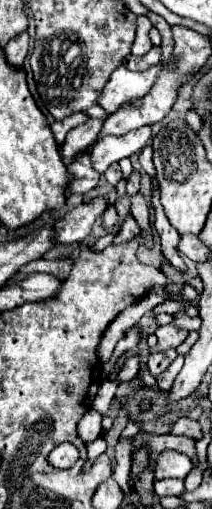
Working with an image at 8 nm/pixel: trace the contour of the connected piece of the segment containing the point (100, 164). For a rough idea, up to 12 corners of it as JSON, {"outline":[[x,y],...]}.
{"outline":[[150,127],[106,135],[92,147],[92,165],[104,173],[144,149]]}

